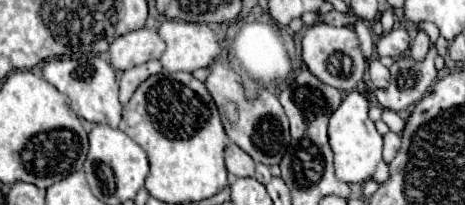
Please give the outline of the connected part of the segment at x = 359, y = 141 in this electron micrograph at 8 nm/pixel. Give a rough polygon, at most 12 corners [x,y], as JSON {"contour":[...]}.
{"contour":[[350,93],[328,125],[336,177],[372,179],[382,135],[366,93]]}

